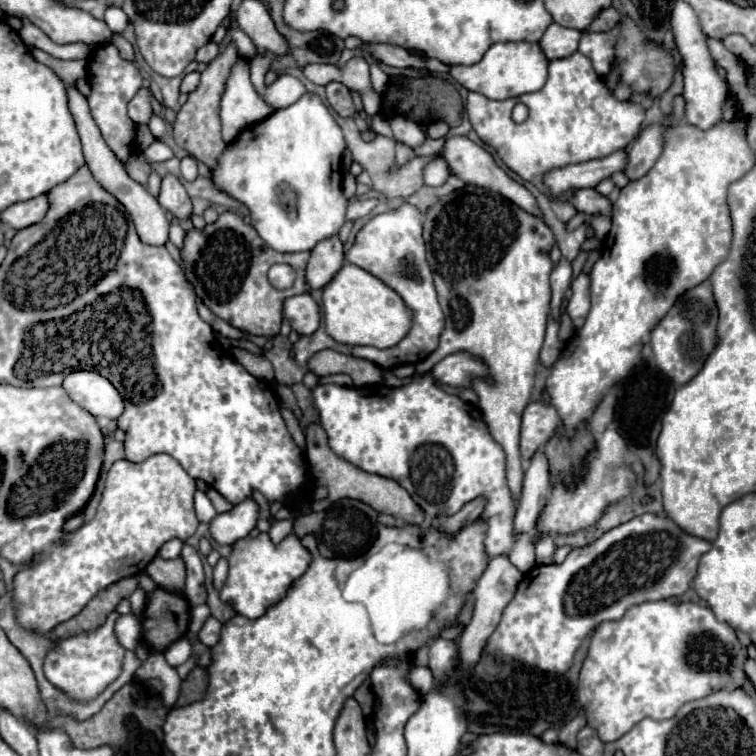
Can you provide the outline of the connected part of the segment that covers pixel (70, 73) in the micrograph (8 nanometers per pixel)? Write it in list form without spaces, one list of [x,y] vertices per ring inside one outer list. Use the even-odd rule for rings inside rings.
[[[34,49],[32,55],[34,55],[38,61],[50,65],[50,68],[67,85],[76,85],[76,81],[88,73],[88,61],[86,61],[86,59],[74,59],[73,61],[56,59],[50,57],[50,55],[46,55],[46,53],[42,53],[42,51],[38,51],[38,49]]]

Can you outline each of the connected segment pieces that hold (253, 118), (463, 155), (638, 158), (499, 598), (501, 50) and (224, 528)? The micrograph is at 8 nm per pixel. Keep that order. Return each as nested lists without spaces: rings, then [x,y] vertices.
[[[236,61],[220,101],[222,139],[230,143],[238,135],[238,131],[242,131],[250,123],[266,119],[270,113],[272,107],[268,107],[252,87],[248,61]]]
[[[450,137],[446,141],[446,147],[444,147],[444,153],[442,157],[446,159],[448,167],[450,167],[450,173],[460,177],[462,181],[470,183],[470,185],[478,185],[478,187],[484,187],[484,189],[490,189],[490,191],[496,191],[500,195],[504,195],[506,199],[510,199],[514,205],[522,207],[524,211],[528,211],[530,215],[536,215],[538,219],[542,219],[542,211],[534,199],[534,195],[520,183],[516,183],[514,179],[510,179],[504,169],[500,169],[494,161],[494,157],[490,153],[486,153],[482,147],[478,147],[474,141],[470,141],[468,137]]]
[[[650,125],[628,147],[628,161],[624,173],[630,181],[636,181],[650,171],[650,167],[658,159],[658,153],[662,153],[662,133],[662,125]]]
[[[498,555],[498,557],[492,557],[486,565],[486,569],[482,571],[482,575],[478,577],[476,581],[476,587],[472,591],[472,597],[474,597],[474,615],[472,615],[472,621],[468,623],[468,627],[464,629],[462,637],[460,637],[460,657],[462,657],[462,665],[474,665],[480,657],[480,653],[484,651],[486,647],[486,641],[488,637],[494,633],[496,625],[500,623],[500,617],[502,617],[502,611],[504,607],[510,603],[510,599],[514,597],[512,591],[516,591],[518,587],[518,581],[522,579],[522,571],[518,571],[508,555]]]
[[[518,41],[518,43],[494,43],[484,57],[474,65],[454,65],[450,67],[450,75],[468,91],[482,93],[490,99],[510,99],[522,93],[532,93],[542,89],[546,83],[548,59],[538,43]]]
[[[244,499],[230,511],[220,513],[210,523],[210,535],[220,545],[232,545],[234,541],[246,537],[258,521],[260,507],[254,499]]]

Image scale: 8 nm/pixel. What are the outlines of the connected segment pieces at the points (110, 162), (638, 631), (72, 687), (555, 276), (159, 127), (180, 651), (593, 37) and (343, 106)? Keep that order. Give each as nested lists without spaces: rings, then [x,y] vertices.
[[[68,87],[68,99],[70,99],[70,111],[74,115],[74,121],[76,121],[80,139],[82,139],[86,165],[88,165],[92,177],[96,179],[96,183],[102,189],[106,189],[110,195],[114,195],[126,207],[126,211],[130,213],[130,217],[132,217],[132,221],[136,225],[136,231],[138,231],[142,243],[148,243],[148,245],[164,245],[168,241],[168,225],[170,225],[168,219],[166,219],[166,211],[160,207],[160,203],[158,203],[156,197],[152,197],[140,183],[136,183],[126,173],[126,169],[122,167],[122,161],[118,161],[118,157],[106,145],[106,141],[100,135],[100,129],[96,127],[96,123],[94,123],[94,119],[90,115],[86,97],[76,87]]]
[[[646,601],[630,607],[618,621],[602,621],[590,639],[588,655],[580,669],[578,695],[588,725],[598,731],[604,743],[620,739],[644,717],[670,719],[676,711],[694,699],[702,699],[718,689],[750,689],[752,681],[744,673],[746,649],[740,645],[734,629],[718,621],[710,607],[682,601]]]
[[[110,615],[110,619],[92,633],[62,639],[56,649],[48,653],[46,677],[76,701],[96,699],[106,689],[106,685],[110,685],[120,675],[124,647],[114,637],[114,623],[118,617],[120,615]]]
[[[562,259],[554,271],[552,271],[552,277],[550,277],[550,287],[552,287],[552,301],[550,301],[550,317],[560,321],[560,303],[564,299],[564,293],[570,285],[570,279],[572,279],[572,267],[566,259]]]
[[[152,113],[150,121],[148,121],[148,127],[150,127],[150,131],[152,131],[152,135],[154,135],[156,139],[160,139],[160,137],[166,133],[166,125],[164,125],[164,121],[162,121],[156,113]]]
[[[180,639],[164,651],[164,657],[166,657],[168,665],[172,665],[172,667],[182,665],[190,655],[192,655],[192,645],[188,639]]]
[[[612,29],[608,33],[590,33],[590,31],[582,31],[582,39],[580,39],[580,51],[590,57],[594,71],[598,73],[598,77],[606,79],[606,75],[610,73],[612,67],[612,57],[614,57],[614,41],[616,41],[618,29]]]
[[[328,83],[326,85],[326,99],[330,107],[340,115],[340,117],[354,117],[356,107],[350,97],[350,89],[342,83]]]

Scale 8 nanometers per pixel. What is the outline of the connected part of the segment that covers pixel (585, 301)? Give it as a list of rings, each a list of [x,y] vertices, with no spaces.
[[[584,273],[572,281],[572,297],[568,301],[566,311],[576,329],[582,327],[582,321],[586,321],[586,313],[590,309],[590,289],[588,287],[590,287],[590,279]]]

